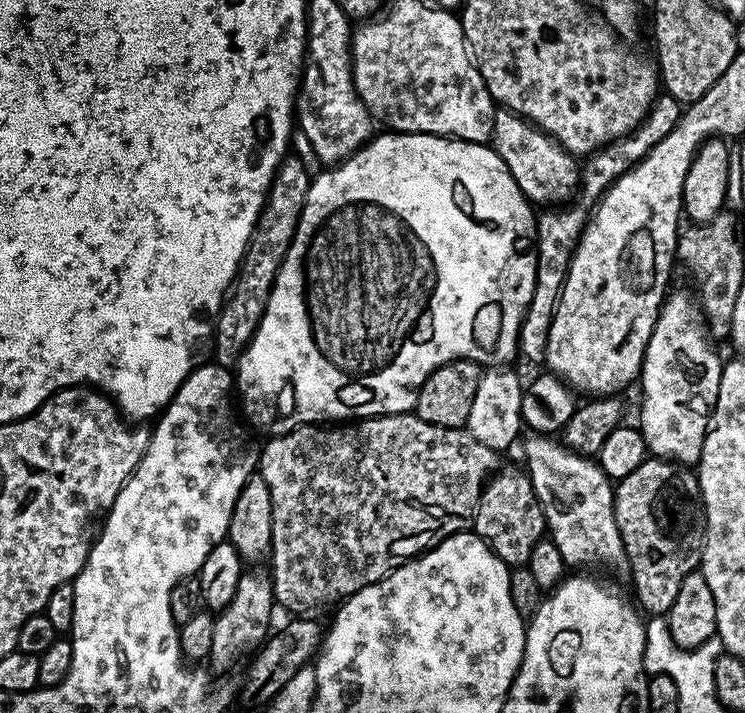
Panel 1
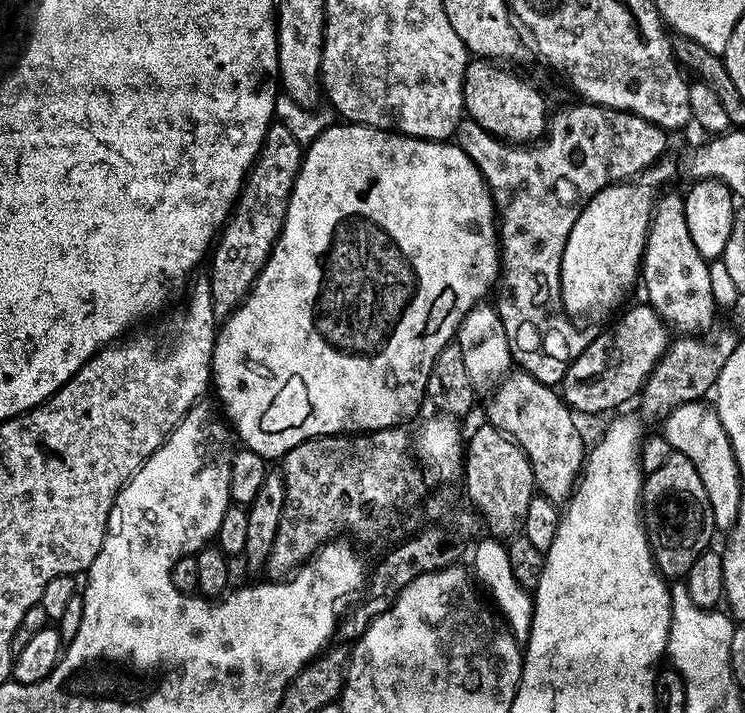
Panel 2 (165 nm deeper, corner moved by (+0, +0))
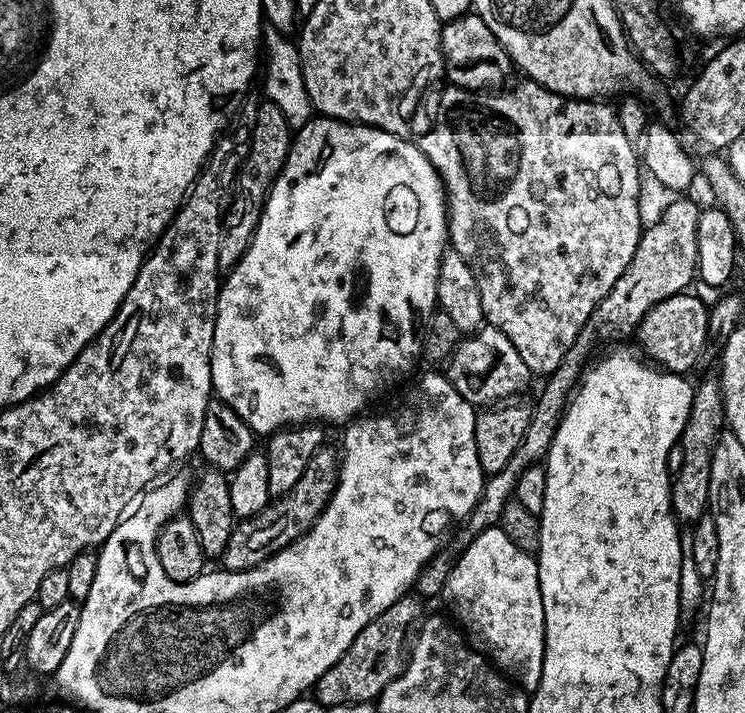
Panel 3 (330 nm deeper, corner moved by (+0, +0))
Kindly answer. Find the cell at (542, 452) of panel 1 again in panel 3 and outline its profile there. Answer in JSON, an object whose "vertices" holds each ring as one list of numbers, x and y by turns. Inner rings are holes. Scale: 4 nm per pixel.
{"vertices":[[481,326,475,332,465,335,456,345,446,361,446,375,449,382,473,406,496,406,511,401,528,384,530,373,526,362,514,350,514,342,502,334,502,330]]}

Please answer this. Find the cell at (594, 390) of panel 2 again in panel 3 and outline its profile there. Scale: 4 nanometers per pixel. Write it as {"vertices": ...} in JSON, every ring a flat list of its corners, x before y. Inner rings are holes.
{"vertices":[[685,290,658,302,642,318,638,329,640,344,644,347,643,355,653,365,666,372,688,374,688,371,700,360,710,334,709,305,704,305,691,291]]}

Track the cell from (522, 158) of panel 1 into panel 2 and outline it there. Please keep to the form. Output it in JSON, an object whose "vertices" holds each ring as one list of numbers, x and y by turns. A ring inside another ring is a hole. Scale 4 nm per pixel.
{"vertices":[[472,58,468,61,468,69,464,75,464,111,482,130,486,130,492,136,510,144,521,146,531,145,539,141,548,131,550,111,544,96,528,80,523,80,516,72,511,72,511,67,495,60]]}

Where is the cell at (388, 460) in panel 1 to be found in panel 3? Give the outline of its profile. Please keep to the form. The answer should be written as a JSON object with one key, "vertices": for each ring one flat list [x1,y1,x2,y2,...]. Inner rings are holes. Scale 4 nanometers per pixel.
{"vertices":[[325,446,318,449,314,458,306,462,306,471,302,473,302,478,298,478,294,490,273,499,261,512,237,523,232,529,230,542,222,557,223,571,245,572,256,568,312,529,312,523,328,505,328,499,332,497,332,489,335,488,338,479,338,456,335,456,330,448]]}

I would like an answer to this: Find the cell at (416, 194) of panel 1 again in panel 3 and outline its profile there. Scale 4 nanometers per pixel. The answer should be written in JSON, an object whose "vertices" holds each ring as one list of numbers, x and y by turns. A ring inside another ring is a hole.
{"vertices":[[321,115,311,118,295,129,286,162,268,191,254,238,246,254,242,254,240,261,223,277,220,285,212,339,213,393,257,434,271,434,281,428,309,422,347,425,365,411,363,408,387,384,406,375,415,366,416,359,421,359,426,321,438,308,438,270,448,243,448,206,444,183,419,143,384,132,381,128,372,128,369,124,333,120,330,116]]}

